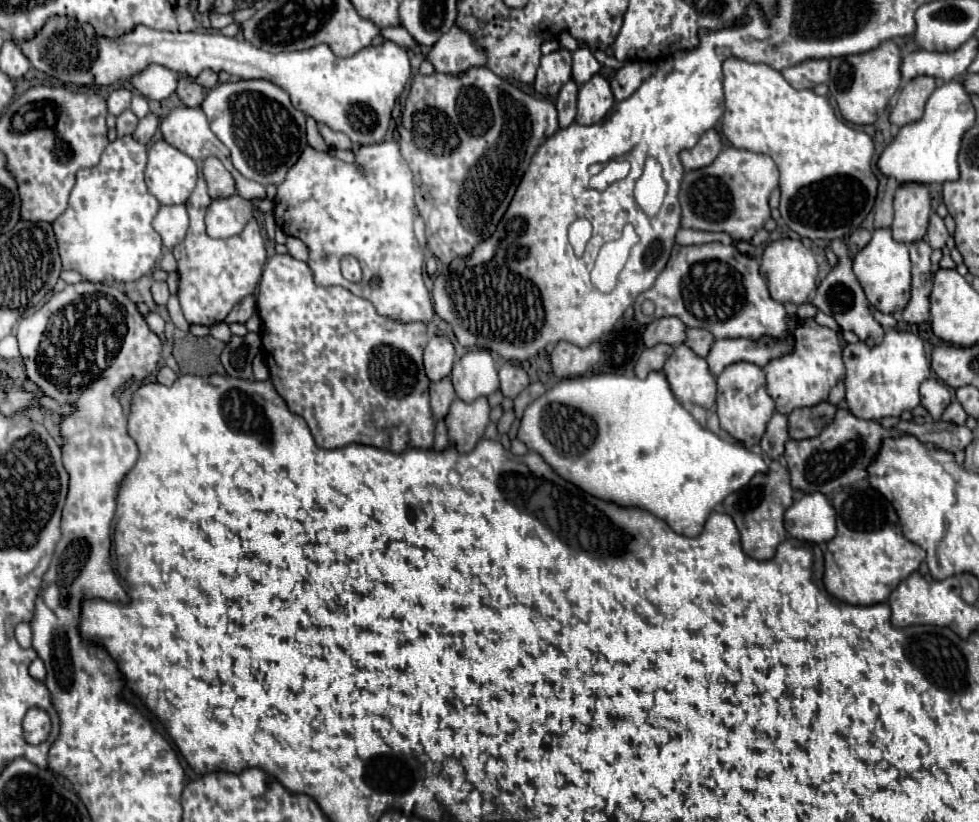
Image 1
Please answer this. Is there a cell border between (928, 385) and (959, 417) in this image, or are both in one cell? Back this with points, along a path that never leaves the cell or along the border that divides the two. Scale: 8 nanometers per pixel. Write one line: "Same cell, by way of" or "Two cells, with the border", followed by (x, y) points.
Two cells, with the border (941, 421), (941, 418), (943, 417), (943, 412), (945, 412), (945, 410), (949, 407), (949, 404), (952, 402), (952, 399), (954, 397)

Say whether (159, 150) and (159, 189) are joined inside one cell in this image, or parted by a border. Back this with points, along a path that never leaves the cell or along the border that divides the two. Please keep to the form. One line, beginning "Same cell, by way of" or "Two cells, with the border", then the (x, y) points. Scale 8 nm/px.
Same cell, by way of (165, 179)

